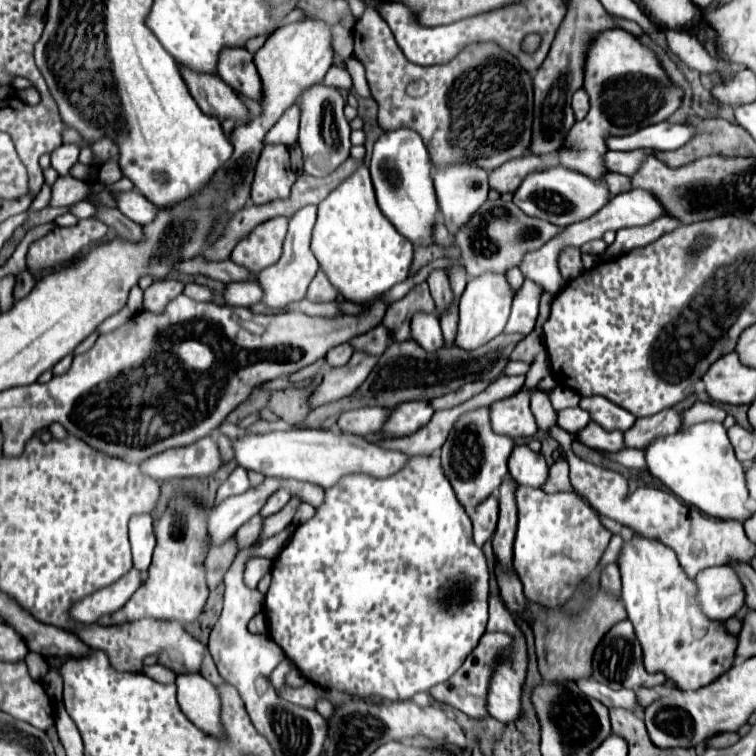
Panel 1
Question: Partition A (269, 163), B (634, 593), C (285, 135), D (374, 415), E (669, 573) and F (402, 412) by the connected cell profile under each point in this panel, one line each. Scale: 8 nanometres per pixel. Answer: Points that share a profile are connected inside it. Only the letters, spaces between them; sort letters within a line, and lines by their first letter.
A
B E
C
D
F

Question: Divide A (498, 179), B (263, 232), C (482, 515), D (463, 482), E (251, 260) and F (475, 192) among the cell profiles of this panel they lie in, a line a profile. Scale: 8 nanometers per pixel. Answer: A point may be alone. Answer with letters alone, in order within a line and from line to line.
A
B E
C
D
F

